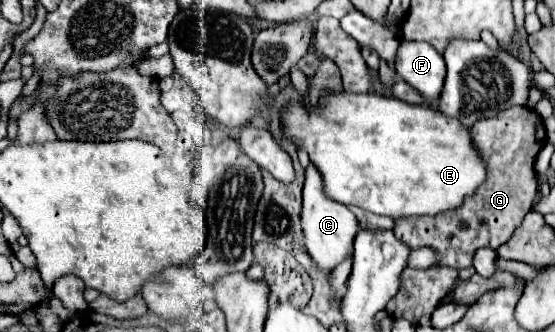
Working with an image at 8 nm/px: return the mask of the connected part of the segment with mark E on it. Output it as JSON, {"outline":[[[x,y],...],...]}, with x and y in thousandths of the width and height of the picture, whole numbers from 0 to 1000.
{"outline":[[[616,271],[580,289],[566,325],[551,319],[544,301],[515,307],[505,331],[505,367],[515,422],[555,458],[559,488],[580,530],[587,590],[623,620],[649,620],[674,645],[732,657],[814,633],[829,620],[840,590],[854,584],[876,536],[872,482],[854,452],[843,386],[789,331],[732,313],[706,289],[677,277],[638,283]]]}

